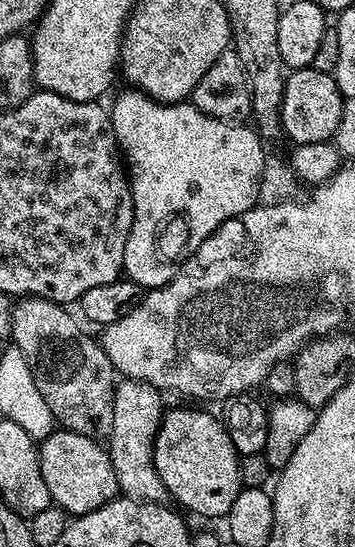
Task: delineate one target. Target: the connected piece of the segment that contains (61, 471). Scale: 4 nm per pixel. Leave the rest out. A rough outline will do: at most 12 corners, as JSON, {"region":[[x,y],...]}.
{"region":[[56,428],[38,459],[51,503],[87,514],[119,497],[107,447]]}

